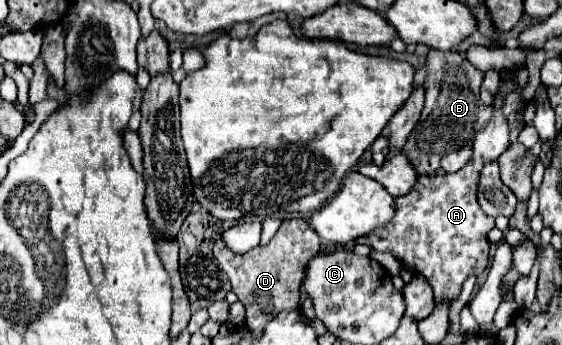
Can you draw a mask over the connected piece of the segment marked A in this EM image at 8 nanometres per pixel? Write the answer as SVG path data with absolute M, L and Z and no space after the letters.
M518 64L514 70L502 76L502 84L494 96L494 114L490 122L474 136L474 154L470 162L454 174L420 176L408 194L394 200L394 218L386 226L376 228L372 234L358 240L358 244L366 244L374 250L392 252L402 264L406 262L412 272L424 274L434 288L436 302L440 302L444 296L456 298L462 290L462 282L470 274L482 274L482 270L488 266L490 244L486 234L494 228L494 218L486 216L476 202L478 170L482 170L486 162L494 162L506 150L506 146L510 146L508 120L502 114L502 102L516 90L516 72L522 66L524 64Z

